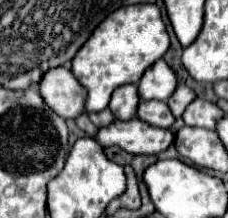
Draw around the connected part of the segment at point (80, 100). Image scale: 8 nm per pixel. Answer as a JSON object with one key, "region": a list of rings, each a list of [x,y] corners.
{"region":[[[61,66],[57,70],[49,70],[39,88],[47,106],[63,120],[75,120],[85,112],[87,90],[77,82],[71,70],[65,70]]]}

